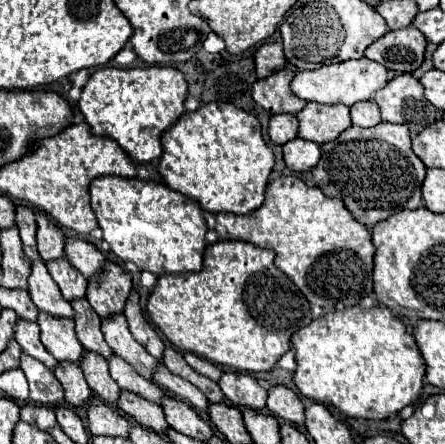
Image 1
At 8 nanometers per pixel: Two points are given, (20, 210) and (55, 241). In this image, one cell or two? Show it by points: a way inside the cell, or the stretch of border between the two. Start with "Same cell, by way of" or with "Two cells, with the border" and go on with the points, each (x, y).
Two cells, with the border (37, 212), (35, 216), (37, 225), (36, 243), (40, 259)

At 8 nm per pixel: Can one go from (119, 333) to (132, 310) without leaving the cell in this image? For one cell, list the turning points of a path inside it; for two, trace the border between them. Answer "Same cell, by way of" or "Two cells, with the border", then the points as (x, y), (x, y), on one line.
Two cells, with the border (123, 313), (133, 338), (158, 361)

